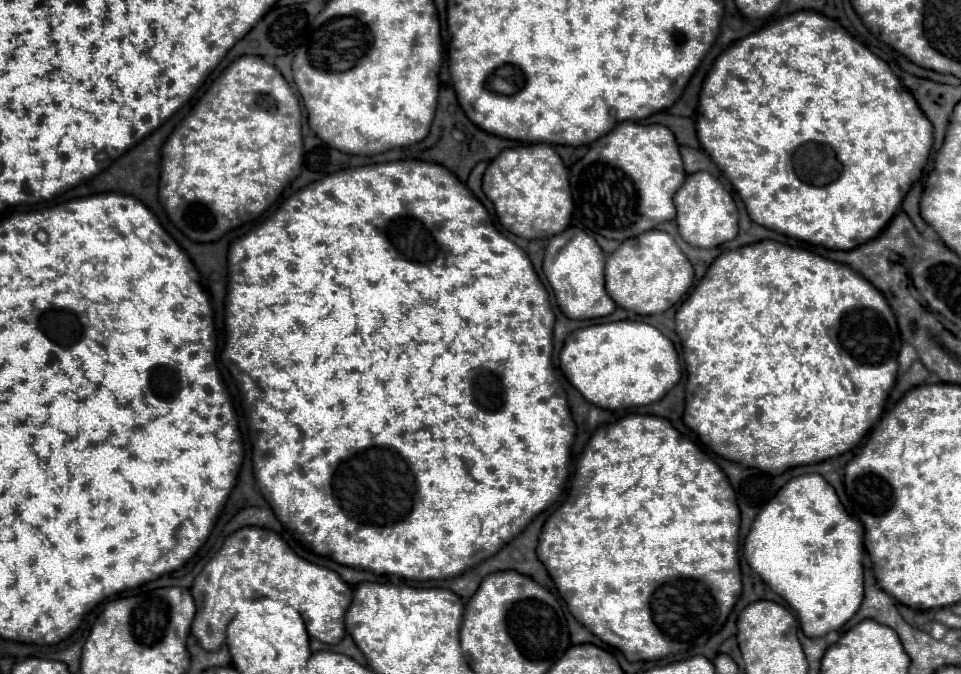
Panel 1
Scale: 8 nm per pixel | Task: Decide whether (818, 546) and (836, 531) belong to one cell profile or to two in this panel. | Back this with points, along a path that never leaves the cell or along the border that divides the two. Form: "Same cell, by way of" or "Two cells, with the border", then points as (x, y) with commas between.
Same cell, by way of (818, 545), (822, 541)

